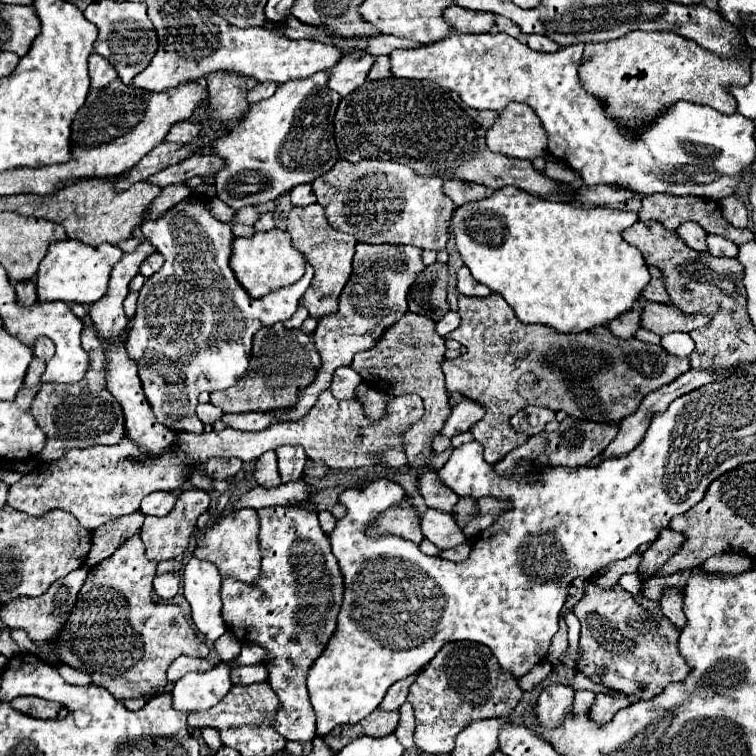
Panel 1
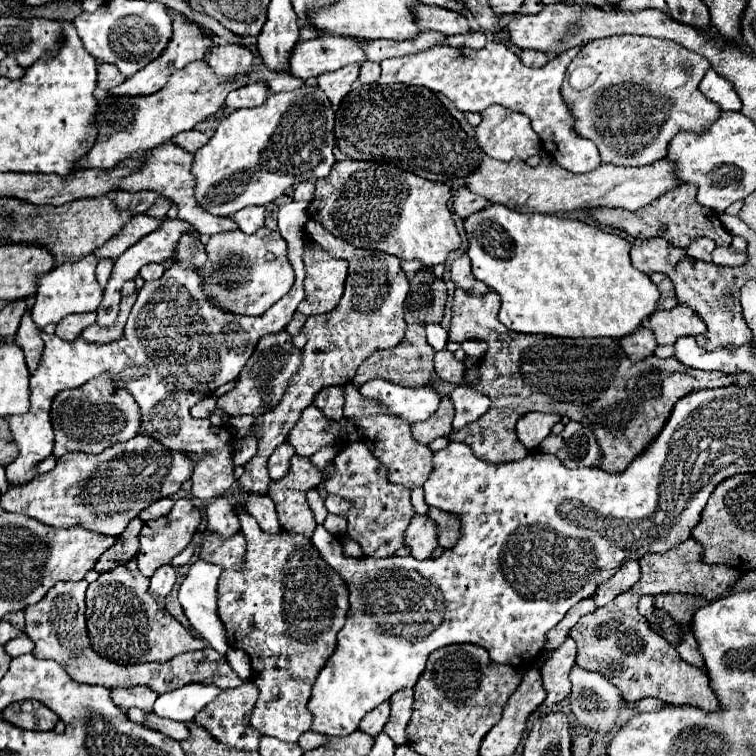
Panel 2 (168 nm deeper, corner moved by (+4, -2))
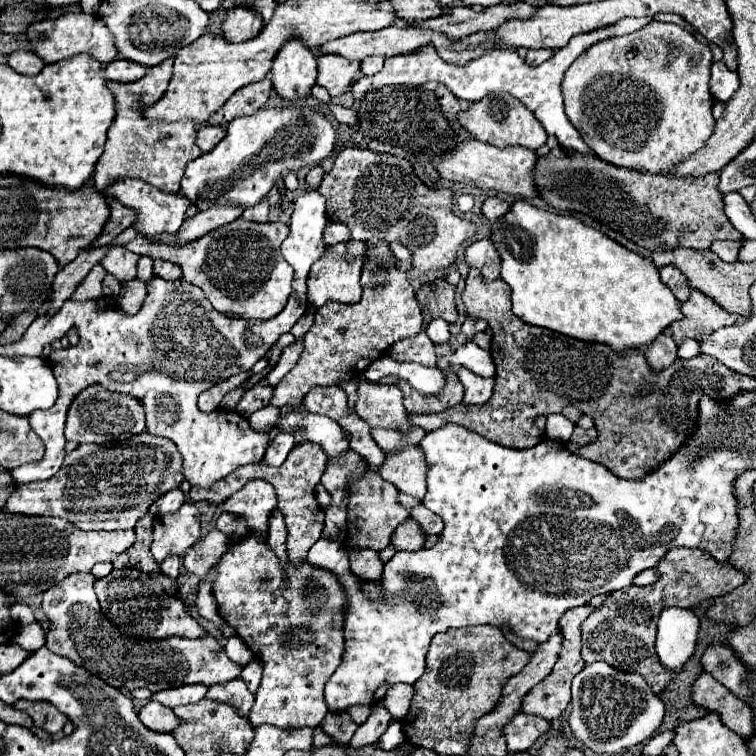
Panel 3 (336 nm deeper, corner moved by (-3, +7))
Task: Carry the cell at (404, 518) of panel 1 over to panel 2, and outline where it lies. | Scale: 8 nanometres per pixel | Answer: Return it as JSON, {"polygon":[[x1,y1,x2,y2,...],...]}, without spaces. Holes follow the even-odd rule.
{"polygon":[[361,441,341,449,335,457,335,473,327,477,323,485,327,493,339,495,351,503,351,509,345,515,347,535,363,547,365,557,391,557,399,547,403,547,403,533,415,515,409,493,401,485,391,485,387,481,387,469,375,461],[353,489,357,491,353,493]]}

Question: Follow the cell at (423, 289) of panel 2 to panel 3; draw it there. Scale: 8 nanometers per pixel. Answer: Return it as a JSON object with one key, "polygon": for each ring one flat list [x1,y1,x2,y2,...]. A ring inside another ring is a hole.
{"polygon":[[436,278,434,282,426,282,416,290,416,302,420,304,422,316,426,322,434,318,442,318,446,322,456,322,456,302,454,302,454,286,444,278]]}

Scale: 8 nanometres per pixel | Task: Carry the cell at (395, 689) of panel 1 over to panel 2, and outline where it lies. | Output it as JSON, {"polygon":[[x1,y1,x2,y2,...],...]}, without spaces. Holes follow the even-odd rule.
{"polygon":[[385,701,385,703,381,703,379,707,375,707,373,711,369,711,363,719,361,719,361,723,359,723,359,731,363,731,363,733,367,733,369,737,377,737,381,731,383,731,383,725,387,723,387,719,389,719,389,701]]}

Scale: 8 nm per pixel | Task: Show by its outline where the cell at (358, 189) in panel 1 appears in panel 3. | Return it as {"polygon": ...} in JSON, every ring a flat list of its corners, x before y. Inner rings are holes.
{"polygon":[[346,148,336,160,334,168,324,174,318,192,326,198,326,214,334,222,344,222,354,240,384,240,400,242,412,252,414,274,420,276,432,268,446,268,456,260,458,246,476,234,476,224,452,212,450,188,428,188,414,172,412,162,400,154,378,154,362,148]]}

